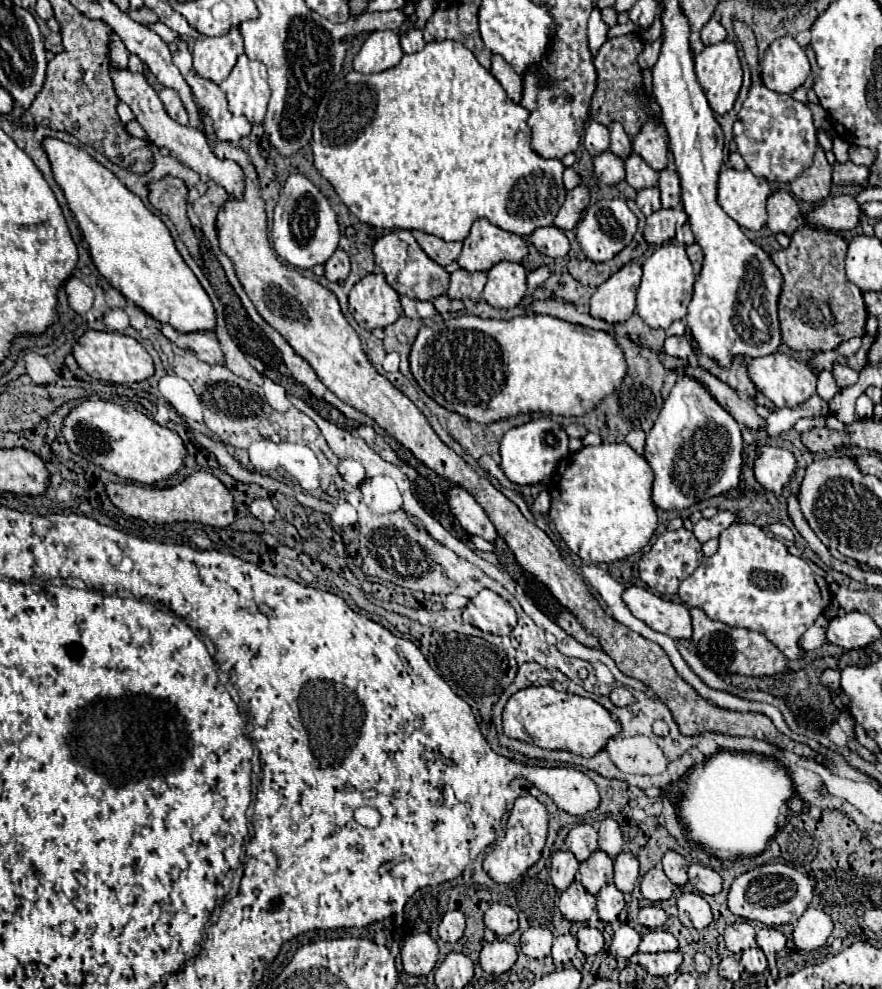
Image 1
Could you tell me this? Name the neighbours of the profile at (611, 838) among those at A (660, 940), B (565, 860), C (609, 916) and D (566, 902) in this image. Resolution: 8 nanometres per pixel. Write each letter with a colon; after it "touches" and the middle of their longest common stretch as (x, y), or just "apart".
A: apart
B: apart
C: apart
D: apart

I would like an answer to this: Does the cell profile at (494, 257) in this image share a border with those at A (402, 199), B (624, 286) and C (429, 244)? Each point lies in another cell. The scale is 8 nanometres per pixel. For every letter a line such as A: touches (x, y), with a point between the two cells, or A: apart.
A: touches (496, 226)
B: apart
C: touches (460, 251)

